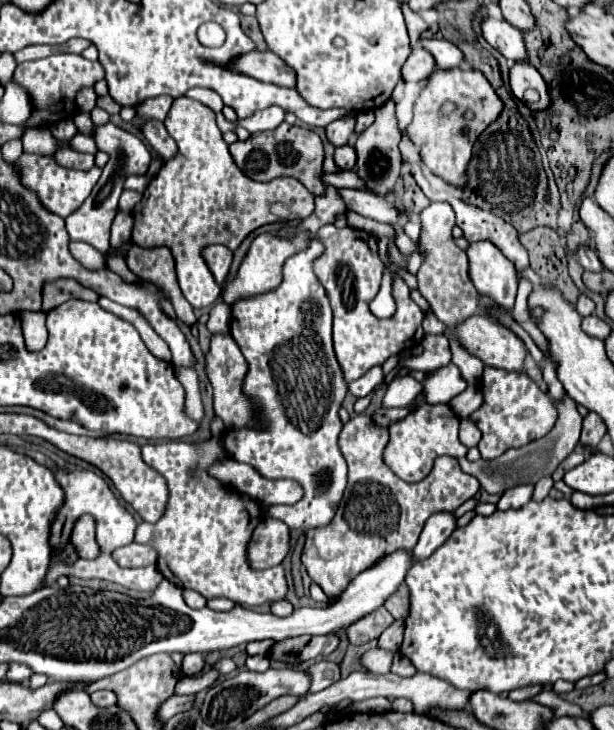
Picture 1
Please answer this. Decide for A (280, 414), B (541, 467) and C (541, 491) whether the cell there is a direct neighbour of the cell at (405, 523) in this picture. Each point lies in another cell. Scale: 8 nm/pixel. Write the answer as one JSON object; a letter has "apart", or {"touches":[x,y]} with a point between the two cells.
{"A":{"touches":[345,485]},"B":{"touches":[468,473]},"C":"apart"}

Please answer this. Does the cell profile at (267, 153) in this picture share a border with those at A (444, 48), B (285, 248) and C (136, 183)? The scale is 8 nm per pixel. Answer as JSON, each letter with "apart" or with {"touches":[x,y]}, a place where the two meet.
{"A":"apart","B":"apart","C":"apart"}

